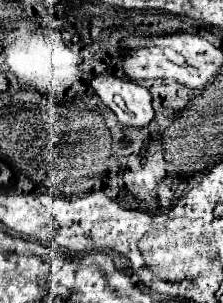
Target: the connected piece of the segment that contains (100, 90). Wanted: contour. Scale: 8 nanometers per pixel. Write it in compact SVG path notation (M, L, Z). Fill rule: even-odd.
M101 73L93 77L91 87L123 125L145 127L151 123L153 119L151 93L145 87L129 79L119 79L111 73Z

